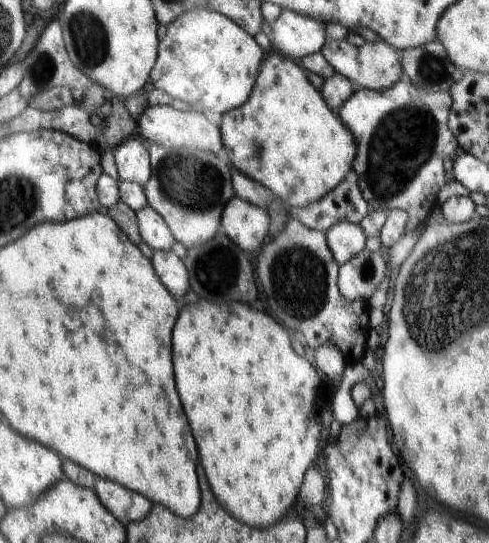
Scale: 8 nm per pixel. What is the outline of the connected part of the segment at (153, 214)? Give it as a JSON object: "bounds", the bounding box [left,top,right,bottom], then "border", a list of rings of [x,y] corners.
{"bounds":[136,206,176,250],"border":[[[151,206],[144,207],[136,213],[138,230],[142,241],[154,250],[171,250],[176,239],[167,227],[165,220]]]}

